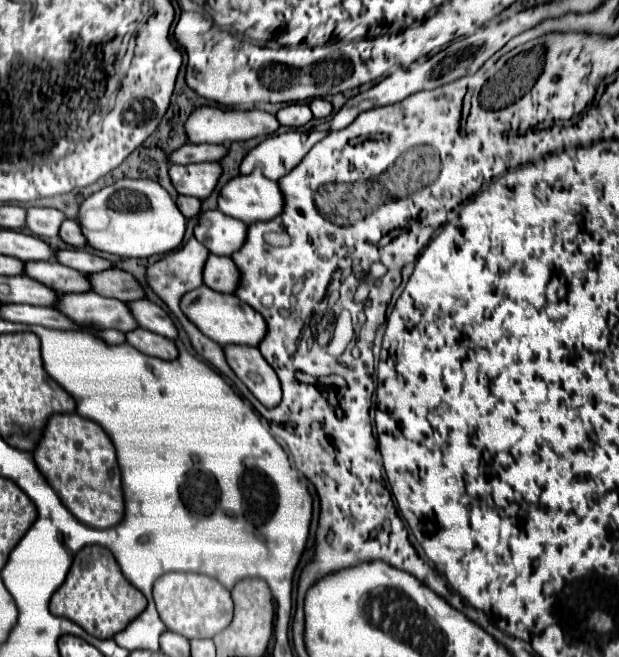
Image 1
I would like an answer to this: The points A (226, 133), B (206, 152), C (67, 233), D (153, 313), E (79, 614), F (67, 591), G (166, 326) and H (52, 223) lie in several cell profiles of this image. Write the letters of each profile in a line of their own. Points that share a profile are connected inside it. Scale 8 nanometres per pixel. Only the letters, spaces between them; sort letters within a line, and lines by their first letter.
A
B
C
D G
E F
H

